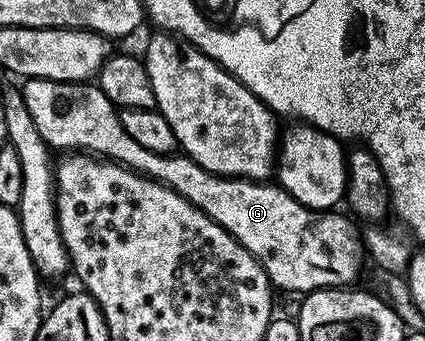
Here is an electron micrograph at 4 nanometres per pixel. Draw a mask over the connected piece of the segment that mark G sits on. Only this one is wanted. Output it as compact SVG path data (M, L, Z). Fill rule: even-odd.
M26 79L23 84L20 90L28 105L28 113L32 113L32 121L36 121L40 137L51 148L59 147L62 153L89 153L95 157L108 159L129 167L130 170L145 175L148 179L171 187L176 193L180 193L180 197L196 205L196 209L212 217L216 225L228 229L228 233L232 233L232 237L236 237L236 241L240 241L240 245L244 245L248 253L255 255L261 261L275 288L283 287L286 291L309 293L319 289L346 289L357 284L354 282L362 271L364 239L360 231L358 235L357 229L344 216L337 215L339 213L337 210L316 211L312 207L306 207L291 197L281 185L275 185L270 181L229 179L223 175L213 175L200 165L196 165L196 161L192 161L185 153L161 155L144 149L144 145L132 141L132 137L124 133L119 108L115 107L114 102L93 82L65 83L51 79Z

